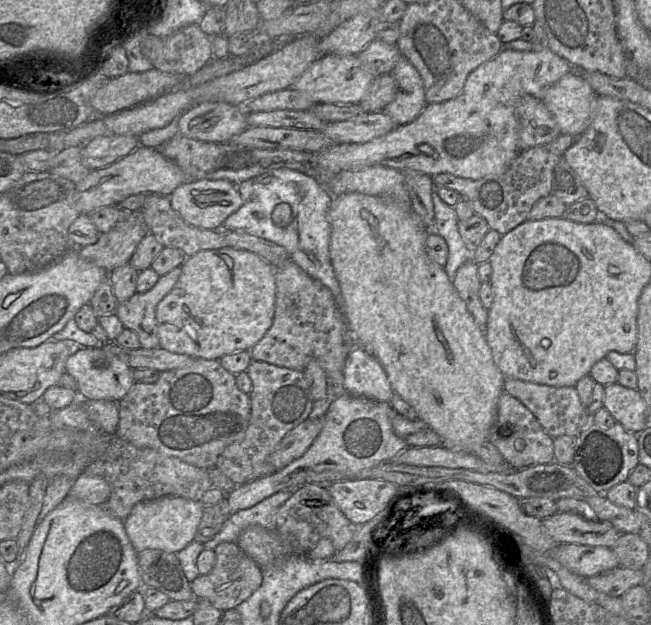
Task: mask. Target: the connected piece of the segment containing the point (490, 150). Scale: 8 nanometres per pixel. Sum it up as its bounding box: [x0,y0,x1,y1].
[318,48,573,180]

